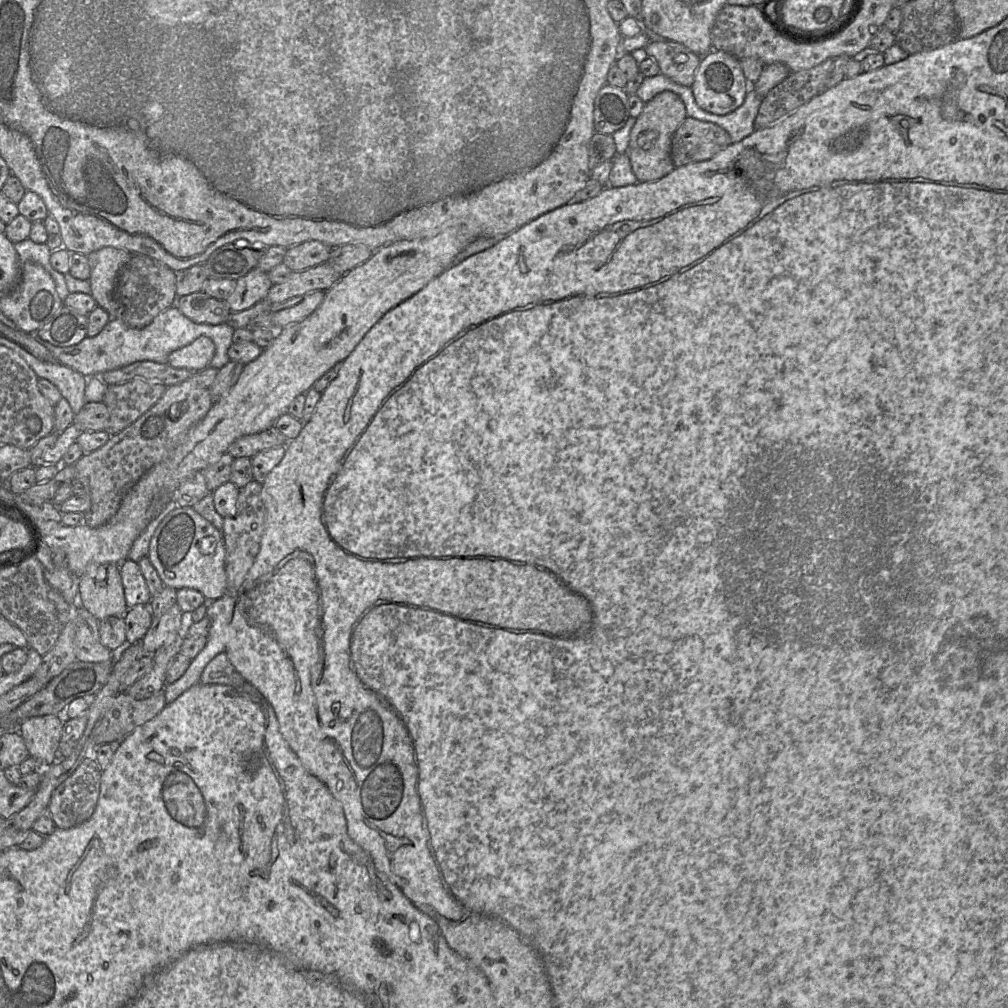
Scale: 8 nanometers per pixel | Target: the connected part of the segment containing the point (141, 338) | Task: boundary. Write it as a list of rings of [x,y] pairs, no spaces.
[[[174,305],[159,313],[149,325],[141,329],[130,328],[121,319],[110,319],[98,335],[87,336],[80,343],[69,347],[57,347],[41,339],[37,334],[34,336],[53,354],[58,363],[86,377],[102,374],[134,362],[168,363],[168,357],[173,351],[191,344],[200,336],[206,336],[213,341],[215,353],[209,367],[220,369],[230,361],[228,349],[233,344],[234,330],[225,323],[219,325],[195,323]]]

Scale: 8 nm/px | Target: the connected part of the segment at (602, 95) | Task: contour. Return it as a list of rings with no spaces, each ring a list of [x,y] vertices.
[[[605,84],[595,99],[595,131],[612,135],[626,124],[629,117],[628,95],[621,88]]]

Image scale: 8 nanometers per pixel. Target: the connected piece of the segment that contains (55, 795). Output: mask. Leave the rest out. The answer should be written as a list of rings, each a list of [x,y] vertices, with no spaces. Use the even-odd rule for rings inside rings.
[[[89,754],[53,791],[48,809],[57,828],[73,828],[90,819],[98,802],[102,771]]]

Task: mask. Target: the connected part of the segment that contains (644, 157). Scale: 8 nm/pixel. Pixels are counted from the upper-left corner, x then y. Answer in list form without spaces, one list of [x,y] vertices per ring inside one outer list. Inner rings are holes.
[[[663,91],[645,103],[630,132],[626,152],[632,171],[639,182],[660,180],[675,168],[671,160],[671,143],[676,130],[686,117],[685,106],[681,98],[671,91]]]

